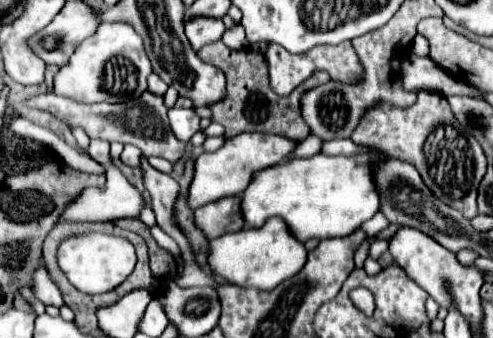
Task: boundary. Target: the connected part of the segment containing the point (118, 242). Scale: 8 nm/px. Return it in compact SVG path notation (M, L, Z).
M84 233L68 237L58 249L58 265L70 279L70 283L82 293L106 293L118 287L134 269L136 253L134 245L122 237L106 233Z

